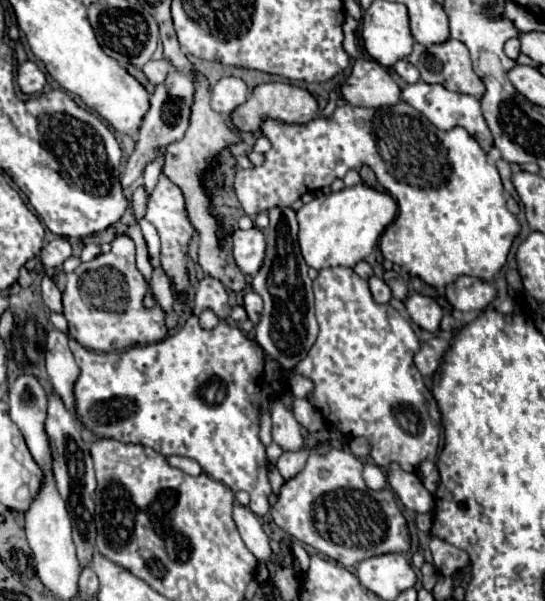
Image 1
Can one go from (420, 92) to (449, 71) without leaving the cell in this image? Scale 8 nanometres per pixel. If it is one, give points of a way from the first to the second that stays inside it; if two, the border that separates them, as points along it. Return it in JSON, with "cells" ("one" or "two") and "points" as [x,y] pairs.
{"cells":"two","points":[[421,80],[429,84],[440,84],[446,89],[479,98]]}

